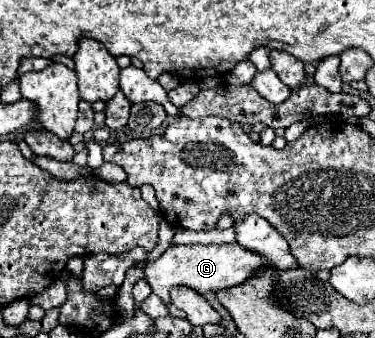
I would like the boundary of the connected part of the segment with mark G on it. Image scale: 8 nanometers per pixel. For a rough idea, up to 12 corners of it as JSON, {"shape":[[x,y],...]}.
{"shape":[[237,242],[173,246],[145,280],[165,304],[173,286],[239,286],[263,256]]}

